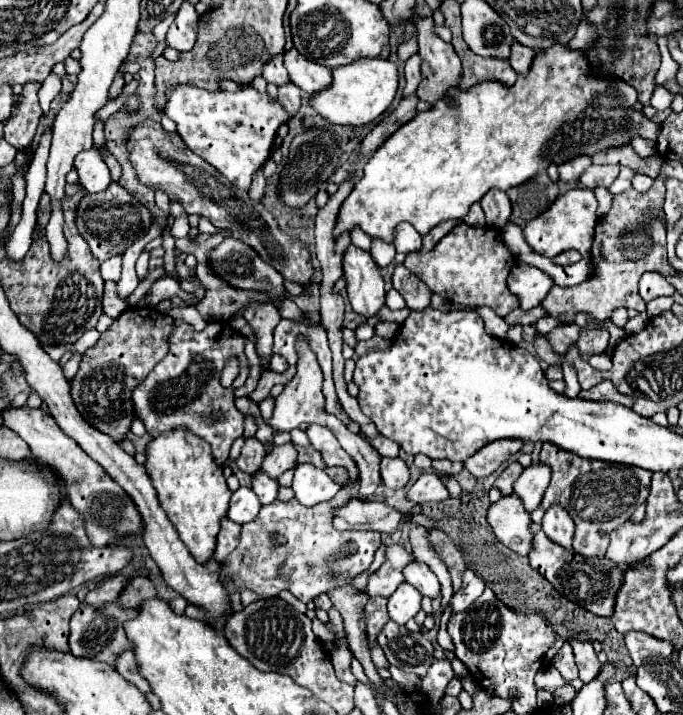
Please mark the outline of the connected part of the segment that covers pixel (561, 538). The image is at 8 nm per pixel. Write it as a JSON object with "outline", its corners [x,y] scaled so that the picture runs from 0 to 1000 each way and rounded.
{"outline":[[[821,708],[804,710],[795,722],[795,744],[804,750],[804,755],[833,769],[839,758],[839,747],[842,747],[839,724]]]}

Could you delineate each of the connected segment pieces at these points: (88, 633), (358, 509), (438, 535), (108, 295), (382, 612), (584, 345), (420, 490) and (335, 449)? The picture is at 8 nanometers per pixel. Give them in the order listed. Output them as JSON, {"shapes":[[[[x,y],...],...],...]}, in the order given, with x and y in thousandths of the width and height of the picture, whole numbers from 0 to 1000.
{"shapes":[[[[168,842],[154,845],[151,850],[133,850],[127,845],[119,845],[116,853],[104,862],[101,909],[110,917],[139,920],[139,923],[148,923],[165,931],[165,917],[171,917],[177,906],[189,906],[189,895],[183,895],[183,884],[180,884],[180,870],[192,867],[195,862],[198,862],[198,853],[174,850]]],[[[514,697],[499,710],[488,716],[488,736],[493,741],[552,741],[552,744],[578,744],[587,727],[587,716],[543,699]]],[[[628,741],[628,764],[654,789],[657,803],[660,803],[660,811],[663,811],[663,828],[669,828],[675,822],[675,808],[678,808],[678,800],[684,794],[675,772],[666,766],[666,761],[646,741]]],[[[154,394],[154,414],[151,414],[151,436],[157,442],[171,445],[180,434],[186,431],[186,422],[174,420],[168,411],[168,397],[165,394]]],[[[540,836],[534,848],[534,870],[537,870],[537,898],[540,903],[552,901],[552,890],[561,876],[570,870],[567,859],[567,836]]],[[[857,456],[857,459],[851,459],[845,484],[857,501],[862,501],[871,492],[886,492],[892,484],[892,464],[886,459]]],[[[622,660],[613,666],[613,671],[599,683],[596,697],[608,705],[619,705],[619,702],[646,702],[660,697],[657,685],[649,674],[649,669],[637,660]]],[[[452,593],[449,610],[452,610],[455,624],[470,635],[470,641],[479,652],[505,652],[505,655],[511,655],[511,660],[517,660],[514,671],[520,671],[526,666],[526,657],[517,652],[514,638],[496,624],[488,604],[482,604],[476,596]]]]}

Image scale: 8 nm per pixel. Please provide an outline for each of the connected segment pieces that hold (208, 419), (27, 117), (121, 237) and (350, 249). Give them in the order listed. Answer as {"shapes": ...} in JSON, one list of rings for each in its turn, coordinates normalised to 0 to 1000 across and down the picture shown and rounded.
{"shapes":[[[[259,448],[250,467],[247,498],[242,498],[218,520],[206,540],[195,545],[201,582],[212,590],[215,604],[221,610],[230,610],[259,596],[274,596],[277,601],[283,601],[283,607],[309,621],[312,641],[318,643],[318,649],[329,652],[341,615],[359,601],[359,579],[344,571],[341,543],[327,543],[321,531],[335,498],[347,498],[347,503],[353,506],[350,526],[362,529],[365,509],[356,495],[356,470],[350,464],[324,450],[306,450],[297,464],[286,464],[283,456]]],[[[40,115],[37,126],[31,129],[31,143],[28,148],[19,151],[16,165],[7,173],[7,196],[13,201],[19,201],[25,210],[37,210],[54,182],[57,165],[63,162],[57,140],[54,140],[54,126],[57,126],[57,115]]],[[[163,255],[157,266],[142,271],[124,271],[119,277],[110,297],[110,313],[116,327],[127,336],[136,358],[151,366],[157,364],[157,358],[183,352],[189,341],[212,330],[224,313],[224,302],[206,283],[195,280],[195,274],[183,263],[177,263],[171,255]]],[[[511,341],[502,355],[502,389],[517,434],[534,445],[549,442],[564,425],[564,403],[546,358],[537,350]]]]}

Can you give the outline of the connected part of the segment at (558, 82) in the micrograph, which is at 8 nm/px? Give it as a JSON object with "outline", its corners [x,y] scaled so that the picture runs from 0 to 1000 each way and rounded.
{"outline":[[[810,62],[789,70],[772,103],[760,103],[751,120],[728,112],[710,112],[684,126],[657,123],[652,137],[640,140],[628,154],[613,157],[605,168],[590,173],[534,229],[534,243],[520,255],[517,269],[505,277],[490,330],[517,316],[529,316],[540,330],[572,338],[575,322],[584,310],[599,310],[613,327],[652,308],[678,305],[690,285],[701,283],[713,266],[745,266],[777,252],[786,241],[798,241],[807,229],[821,232],[851,215],[868,218],[892,207],[921,204],[927,190],[962,199],[965,173],[930,154],[933,126],[909,109],[886,109],[868,103],[862,95],[862,76],[857,70],[836,70]]]}

